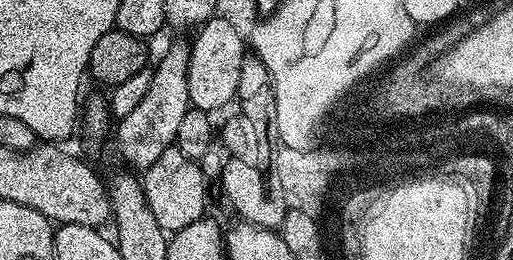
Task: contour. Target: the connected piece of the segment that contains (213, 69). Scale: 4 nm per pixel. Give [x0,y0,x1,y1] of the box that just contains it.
[189,17,249,113]

